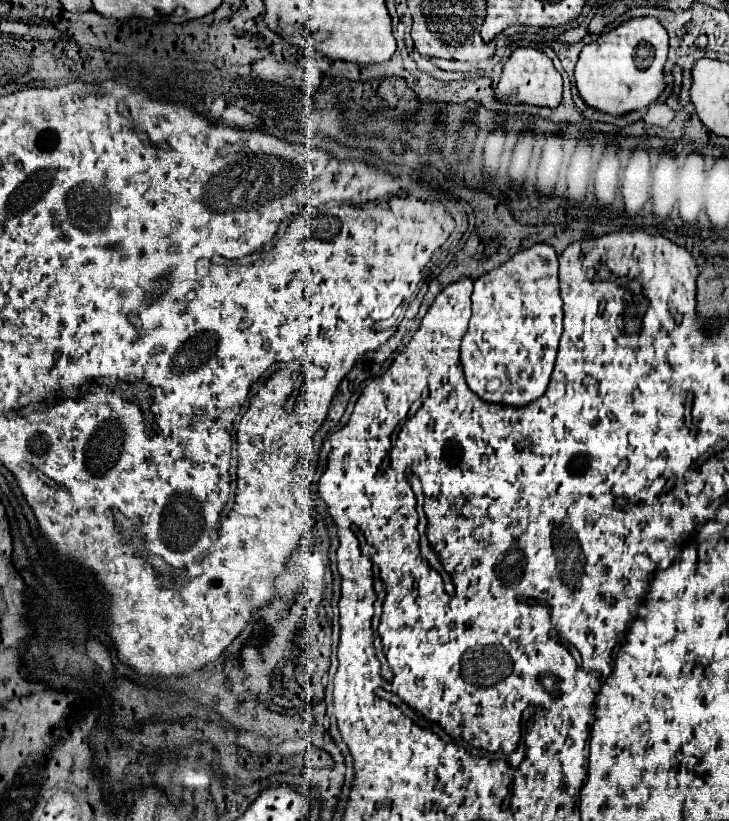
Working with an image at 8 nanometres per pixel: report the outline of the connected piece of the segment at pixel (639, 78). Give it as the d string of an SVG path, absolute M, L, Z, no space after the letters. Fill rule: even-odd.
M629 18L611 32L601 34L595 42L583 46L575 66L577 90L587 106L609 114L619 116L645 108L655 102L665 88L663 66L667 60L667 50L667 30L657 18Z

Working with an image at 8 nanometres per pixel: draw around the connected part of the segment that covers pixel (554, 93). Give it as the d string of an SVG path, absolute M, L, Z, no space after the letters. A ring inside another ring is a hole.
M519 46L513 50L509 60L503 66L503 74L499 86L495 88L495 96L509 104L535 104L535 106L559 106L563 96L563 78L555 70L553 60L531 46Z

